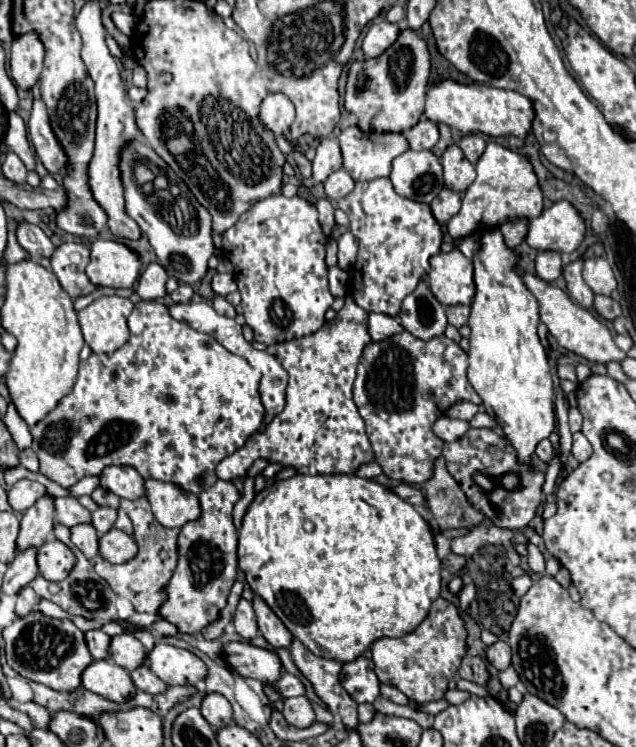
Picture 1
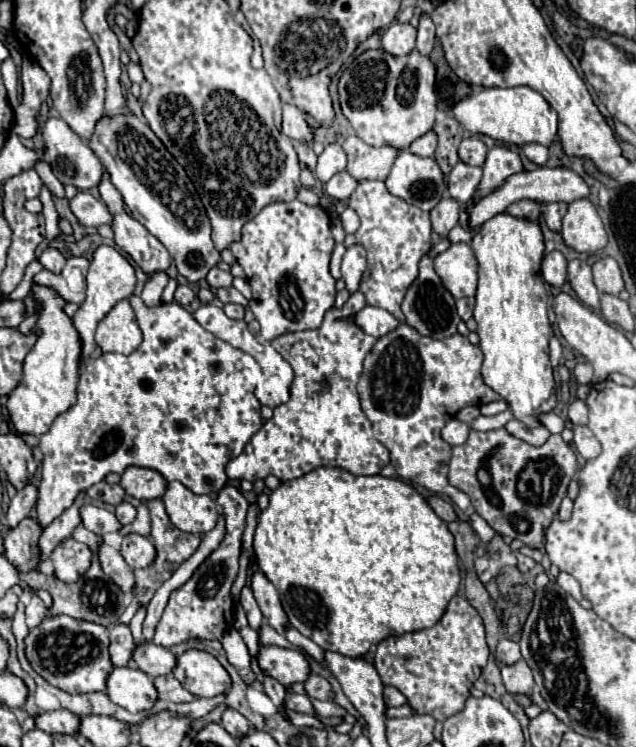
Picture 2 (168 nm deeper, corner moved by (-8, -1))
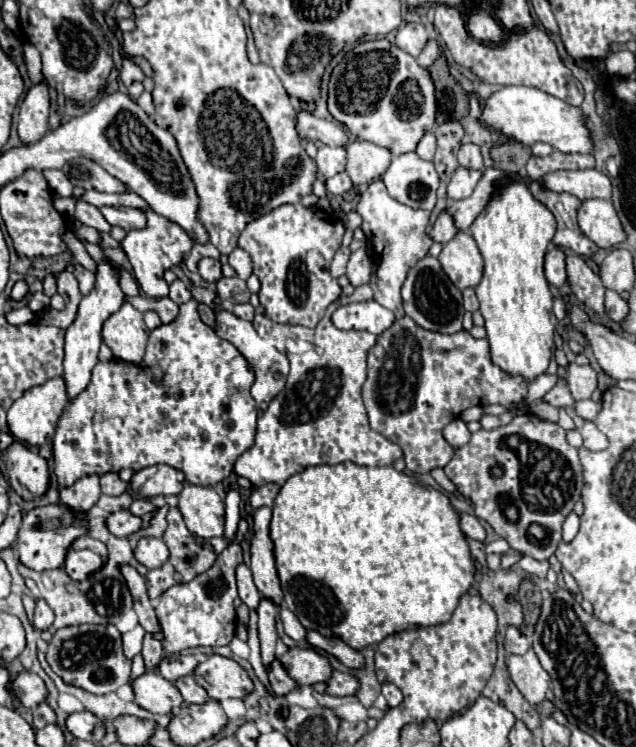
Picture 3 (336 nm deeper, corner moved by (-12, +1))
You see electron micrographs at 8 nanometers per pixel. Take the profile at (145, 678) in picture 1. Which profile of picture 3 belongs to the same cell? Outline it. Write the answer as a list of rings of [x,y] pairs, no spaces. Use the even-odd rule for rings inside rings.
[[[190,674],[174,680],[174,686],[180,690],[186,704],[204,704],[208,700],[206,690],[202,686],[198,686]]]

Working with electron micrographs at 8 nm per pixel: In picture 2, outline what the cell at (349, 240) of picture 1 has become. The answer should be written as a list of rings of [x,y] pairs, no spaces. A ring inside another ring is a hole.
[[[356,244],[346,250],[342,260],[342,278],[350,292],[358,290],[364,270],[366,270],[366,250],[360,244]]]

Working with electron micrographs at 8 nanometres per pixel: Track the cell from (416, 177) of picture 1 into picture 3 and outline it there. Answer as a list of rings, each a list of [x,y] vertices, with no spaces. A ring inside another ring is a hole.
[[[416,152],[396,156],[382,174],[382,180],[388,194],[406,206],[422,210],[432,210],[436,206],[438,172],[432,162],[422,160]]]

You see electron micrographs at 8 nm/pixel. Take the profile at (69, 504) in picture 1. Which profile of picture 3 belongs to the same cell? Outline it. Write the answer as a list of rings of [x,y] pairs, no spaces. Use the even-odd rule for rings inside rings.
[[[120,510],[120,512],[108,514],[106,524],[108,524],[108,530],[110,530],[114,536],[122,536],[122,538],[124,538],[124,536],[130,536],[130,534],[134,534],[136,530],[140,530],[142,520],[136,518],[136,516],[132,516],[128,510]]]

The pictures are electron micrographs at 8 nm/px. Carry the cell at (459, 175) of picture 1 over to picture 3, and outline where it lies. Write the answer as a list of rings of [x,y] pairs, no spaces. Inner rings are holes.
[[[460,166],[448,184],[448,198],[452,200],[468,198],[474,192],[480,178],[482,178],[482,170],[470,170]]]

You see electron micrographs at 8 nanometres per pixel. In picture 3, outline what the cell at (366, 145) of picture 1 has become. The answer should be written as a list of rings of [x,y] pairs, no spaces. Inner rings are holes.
[[[354,140],[346,144],[346,152],[348,152],[346,172],[352,178],[354,186],[378,180],[388,170],[388,164],[392,160],[388,148],[380,148],[364,140]]]

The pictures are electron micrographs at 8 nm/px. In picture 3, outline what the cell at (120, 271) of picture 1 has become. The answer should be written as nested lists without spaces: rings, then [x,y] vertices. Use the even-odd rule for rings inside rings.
[[[102,258],[102,262],[97,264],[95,273],[96,282],[91,292],[83,296],[76,314],[74,328],[76,330],[66,330],[66,346],[64,346],[64,380],[66,380],[66,390],[68,398],[78,396],[90,382],[90,372],[98,362],[98,350],[102,344],[102,324],[104,320],[117,312],[124,302],[124,292],[119,286],[120,270],[110,264],[108,258]]]

